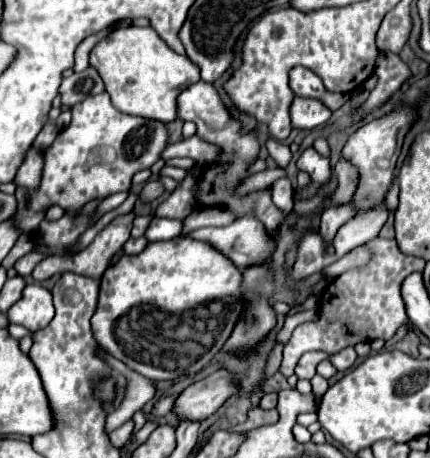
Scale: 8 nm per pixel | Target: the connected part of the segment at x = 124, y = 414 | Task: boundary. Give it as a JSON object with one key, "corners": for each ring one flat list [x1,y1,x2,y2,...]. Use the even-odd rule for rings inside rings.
{"corners":[[106,355,106,359,108,359,108,363,110,363,116,371,120,371,120,373,126,377,126,381,128,381,122,403,120,403,118,409,116,409,114,413,110,413,108,419,106,419,106,431,110,433,110,431,114,431,116,427,120,427,124,421,132,419,132,415,134,415,138,409,142,409,142,407,154,397,156,387,154,387,154,381,152,381,152,379,146,379,146,377,134,373,134,371,128,369,124,363,120,363,120,361,116,361,116,359,112,359,112,357,108,357,108,355]]}

